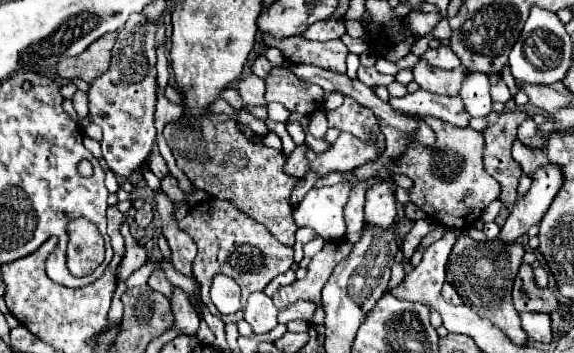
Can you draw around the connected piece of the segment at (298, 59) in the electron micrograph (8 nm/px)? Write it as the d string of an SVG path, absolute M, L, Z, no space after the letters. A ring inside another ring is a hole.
M263 35L263 41L269 47L277 47L283 53L283 57L291 63L311 63L329 71L345 73L345 57L349 51L339 39L315 43L315 41L301 41L299 35L281 41Z

